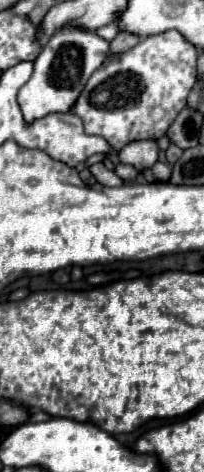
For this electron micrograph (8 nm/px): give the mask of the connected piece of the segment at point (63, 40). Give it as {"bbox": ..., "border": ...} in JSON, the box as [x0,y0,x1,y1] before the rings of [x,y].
{"bbox":[19,27,109,121],"border":[[[61,27],[51,35],[39,57],[33,61],[35,69],[31,79],[19,91],[19,105],[25,121],[35,121],[49,113],[67,113],[83,91],[87,79],[97,71],[109,53],[109,41],[99,37],[95,31],[83,27]]]}

